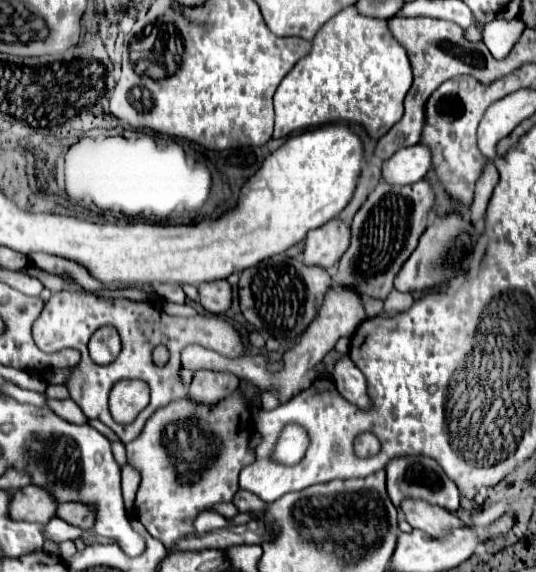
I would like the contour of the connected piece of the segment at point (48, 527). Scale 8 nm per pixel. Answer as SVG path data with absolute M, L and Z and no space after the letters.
M51 518L51 522L47 522L43 526L43 536L47 540L53 542L63 542L63 540L75 540L79 536L83 536L83 530L75 530L75 526L67 526L63 520L59 518Z

